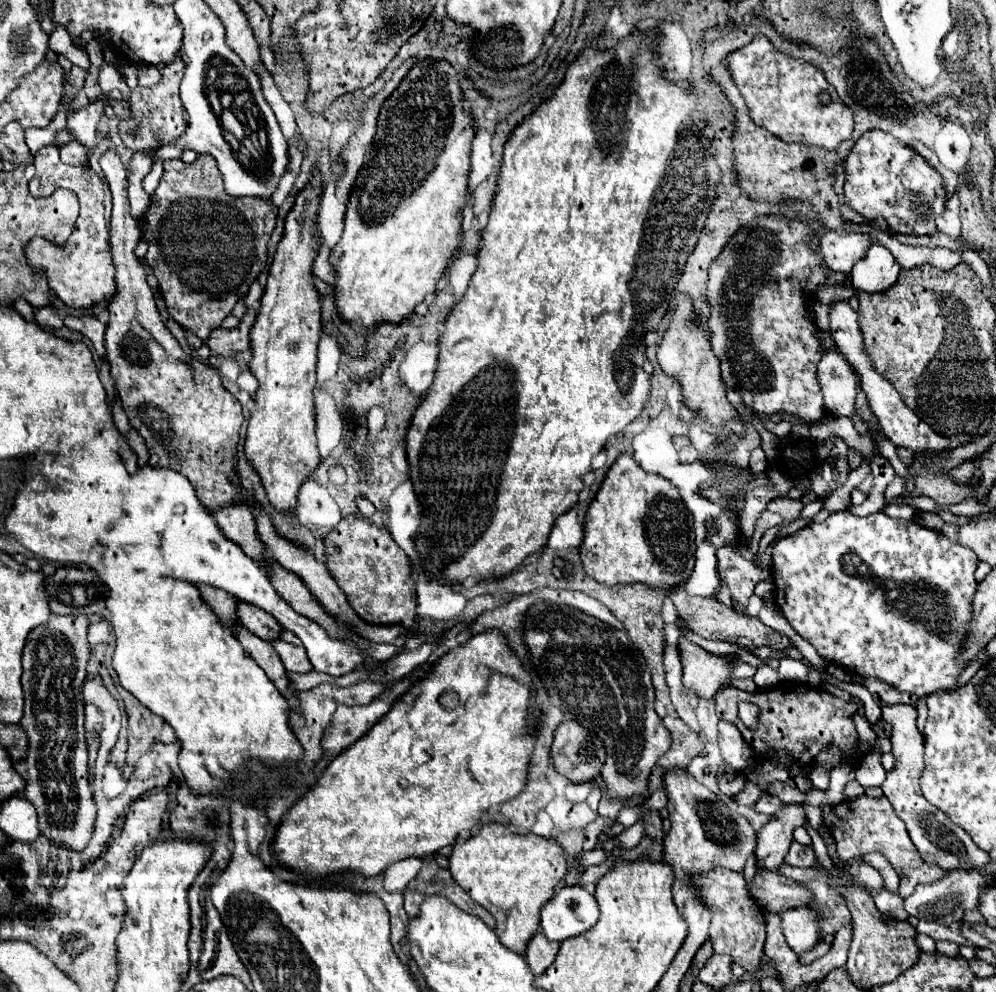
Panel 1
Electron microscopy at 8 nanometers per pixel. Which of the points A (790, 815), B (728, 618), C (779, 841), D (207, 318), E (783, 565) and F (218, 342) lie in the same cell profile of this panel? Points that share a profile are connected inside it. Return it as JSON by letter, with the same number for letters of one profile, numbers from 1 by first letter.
{"A":1,"B":2,"C":1,"D":3,"E":4,"F":5}

